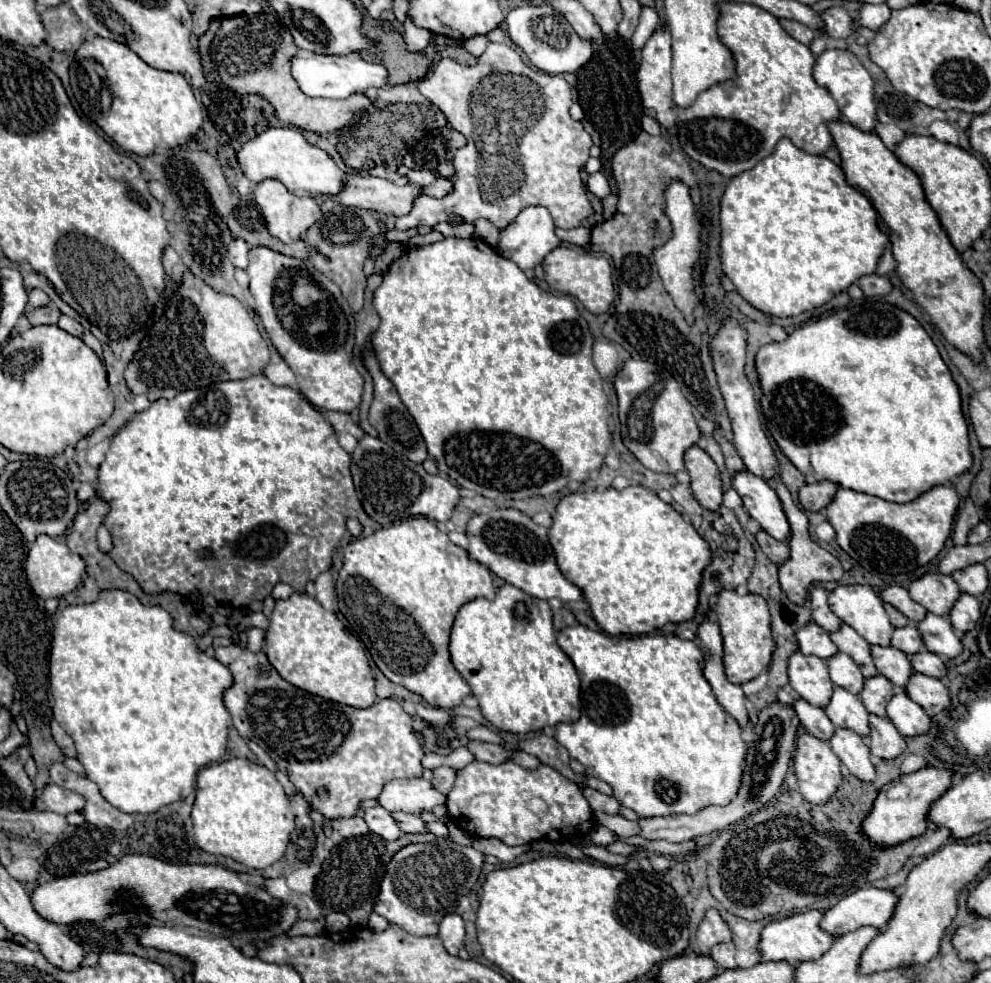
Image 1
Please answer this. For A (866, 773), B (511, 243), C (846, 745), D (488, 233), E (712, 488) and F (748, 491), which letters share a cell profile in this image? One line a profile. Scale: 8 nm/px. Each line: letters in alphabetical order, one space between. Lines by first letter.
A C
B
D
E
F

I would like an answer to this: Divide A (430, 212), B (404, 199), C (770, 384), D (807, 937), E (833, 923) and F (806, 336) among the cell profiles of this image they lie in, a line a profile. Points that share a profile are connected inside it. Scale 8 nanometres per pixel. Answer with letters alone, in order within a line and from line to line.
A
B
C F
D
E

